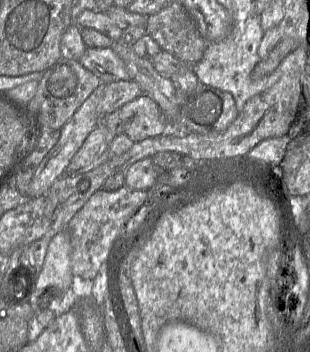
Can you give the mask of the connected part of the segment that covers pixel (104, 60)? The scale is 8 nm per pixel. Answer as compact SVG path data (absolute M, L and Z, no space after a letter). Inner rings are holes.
M87 48L80 58L79 62L89 71L91 71L94 75L96 75L101 83L112 83L122 80L130 79L130 76L126 72L125 65L121 58L109 48Z

